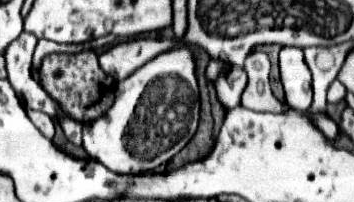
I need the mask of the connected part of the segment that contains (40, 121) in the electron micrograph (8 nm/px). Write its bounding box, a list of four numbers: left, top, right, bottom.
[27,111,55,139]

